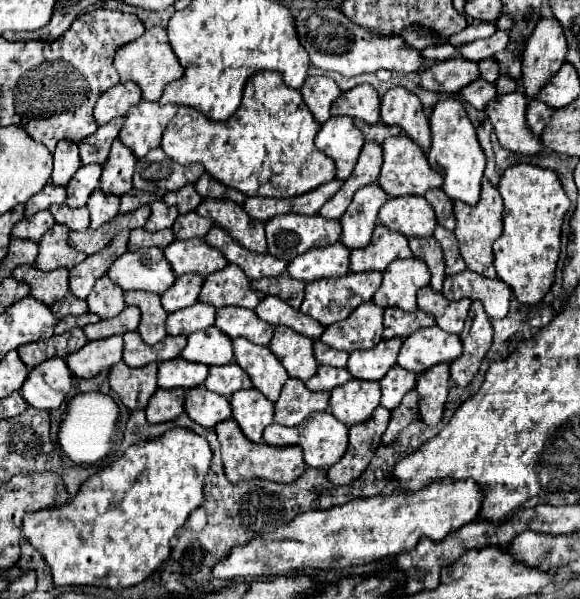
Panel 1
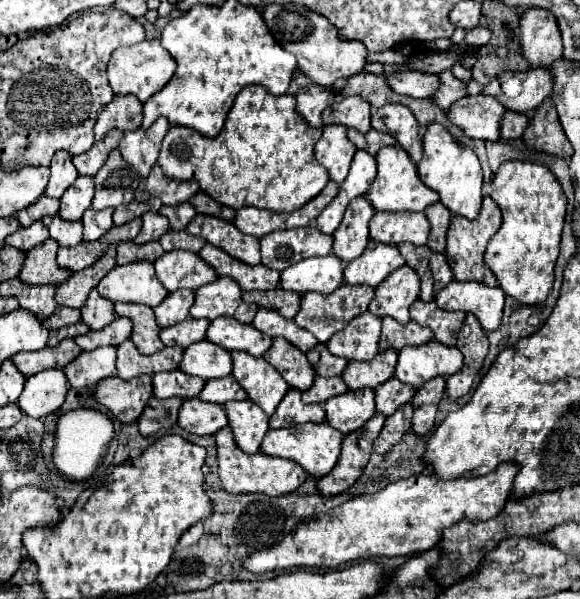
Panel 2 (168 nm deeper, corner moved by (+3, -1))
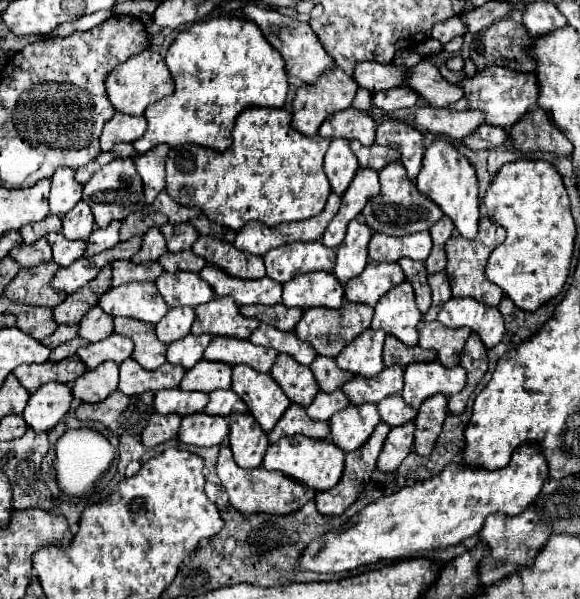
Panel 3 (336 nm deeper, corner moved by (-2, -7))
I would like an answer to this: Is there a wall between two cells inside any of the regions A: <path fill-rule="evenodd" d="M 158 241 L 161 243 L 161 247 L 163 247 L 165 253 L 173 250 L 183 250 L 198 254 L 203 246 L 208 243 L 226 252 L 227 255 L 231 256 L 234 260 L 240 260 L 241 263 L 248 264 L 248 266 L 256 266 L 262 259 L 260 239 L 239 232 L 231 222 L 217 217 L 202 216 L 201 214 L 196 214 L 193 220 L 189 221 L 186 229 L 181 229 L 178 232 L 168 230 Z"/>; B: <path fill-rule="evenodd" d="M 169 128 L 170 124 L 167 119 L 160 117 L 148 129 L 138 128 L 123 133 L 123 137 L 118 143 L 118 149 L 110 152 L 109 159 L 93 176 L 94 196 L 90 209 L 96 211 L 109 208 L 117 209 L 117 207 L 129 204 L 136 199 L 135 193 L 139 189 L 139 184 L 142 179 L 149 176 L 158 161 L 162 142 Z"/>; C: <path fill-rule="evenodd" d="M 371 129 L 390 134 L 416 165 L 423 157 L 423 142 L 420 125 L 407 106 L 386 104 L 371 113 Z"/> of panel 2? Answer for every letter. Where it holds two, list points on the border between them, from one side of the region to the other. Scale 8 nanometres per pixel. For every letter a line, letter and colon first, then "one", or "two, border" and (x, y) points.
A: two, border (185, 231), (191, 235), (199, 235), (206, 242)
B: two, border (118, 148), (121, 157), (136, 171), (141, 179)
C: one

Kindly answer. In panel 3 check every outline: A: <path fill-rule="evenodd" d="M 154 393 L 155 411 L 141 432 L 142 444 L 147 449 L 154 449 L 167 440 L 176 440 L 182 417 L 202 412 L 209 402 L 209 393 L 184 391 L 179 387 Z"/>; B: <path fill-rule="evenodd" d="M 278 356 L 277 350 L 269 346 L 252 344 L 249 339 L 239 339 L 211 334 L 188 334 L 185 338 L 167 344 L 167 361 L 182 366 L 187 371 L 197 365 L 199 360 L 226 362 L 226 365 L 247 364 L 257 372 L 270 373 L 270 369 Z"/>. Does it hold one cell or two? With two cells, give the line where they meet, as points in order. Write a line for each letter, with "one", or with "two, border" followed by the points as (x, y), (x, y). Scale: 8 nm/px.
A: two, border (154, 411), (160, 413), (174, 412), (181, 417)
B: two, border (213, 336), (203, 351), (203, 358)

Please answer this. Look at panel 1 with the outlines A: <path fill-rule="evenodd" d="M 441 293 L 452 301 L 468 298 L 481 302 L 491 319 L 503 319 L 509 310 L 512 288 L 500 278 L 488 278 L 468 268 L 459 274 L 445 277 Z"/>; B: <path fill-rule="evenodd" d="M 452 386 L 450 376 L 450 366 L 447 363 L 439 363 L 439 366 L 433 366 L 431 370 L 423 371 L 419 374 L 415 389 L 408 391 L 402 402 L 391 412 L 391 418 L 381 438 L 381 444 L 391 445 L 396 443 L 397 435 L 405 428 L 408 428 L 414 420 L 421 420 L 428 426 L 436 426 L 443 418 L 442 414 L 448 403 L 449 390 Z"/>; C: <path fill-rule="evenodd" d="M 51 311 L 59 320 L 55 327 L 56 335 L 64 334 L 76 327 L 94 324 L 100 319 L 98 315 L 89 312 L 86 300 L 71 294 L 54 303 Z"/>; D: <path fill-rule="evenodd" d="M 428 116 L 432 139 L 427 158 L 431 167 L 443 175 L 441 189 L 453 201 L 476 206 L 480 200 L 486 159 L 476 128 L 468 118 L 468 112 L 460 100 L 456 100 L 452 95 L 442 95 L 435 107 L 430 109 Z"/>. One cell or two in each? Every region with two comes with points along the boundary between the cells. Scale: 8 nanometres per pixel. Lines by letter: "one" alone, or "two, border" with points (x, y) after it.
A: one
B: two, border (415, 389), (418, 396), (417, 405), (420, 418)
C: two, border (88, 312), (70, 314), (59, 320)
D: one

